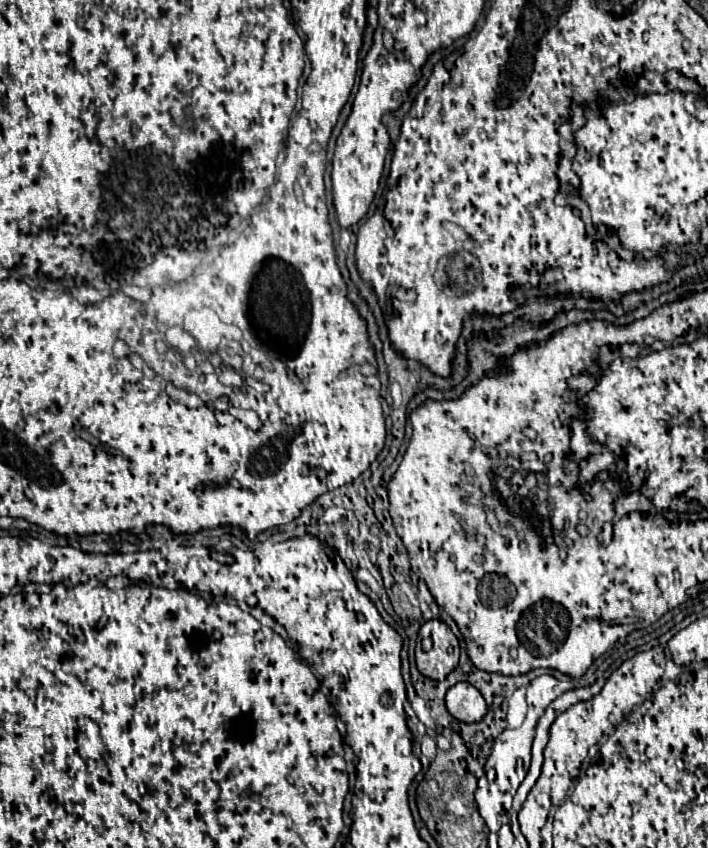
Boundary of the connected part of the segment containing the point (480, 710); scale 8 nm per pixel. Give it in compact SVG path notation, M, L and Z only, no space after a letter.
M458 682L446 692L446 708L460 722L480 722L488 712L482 694L468 682Z

